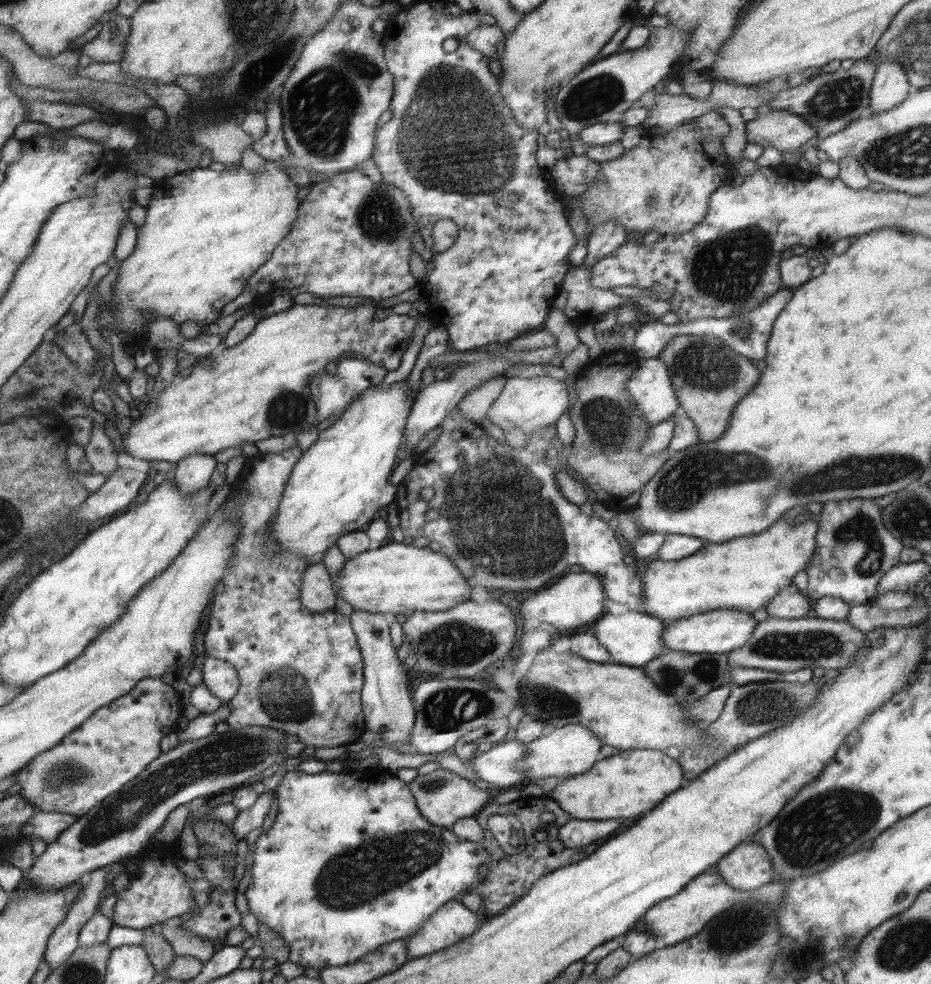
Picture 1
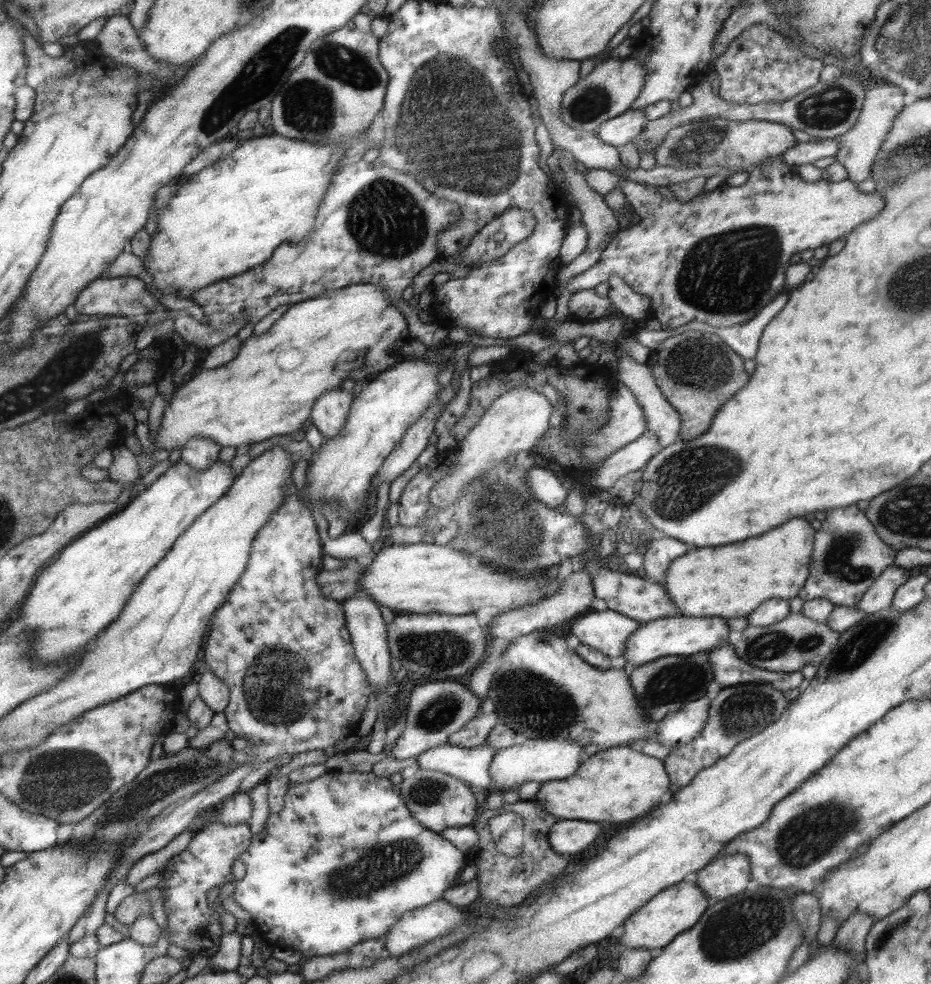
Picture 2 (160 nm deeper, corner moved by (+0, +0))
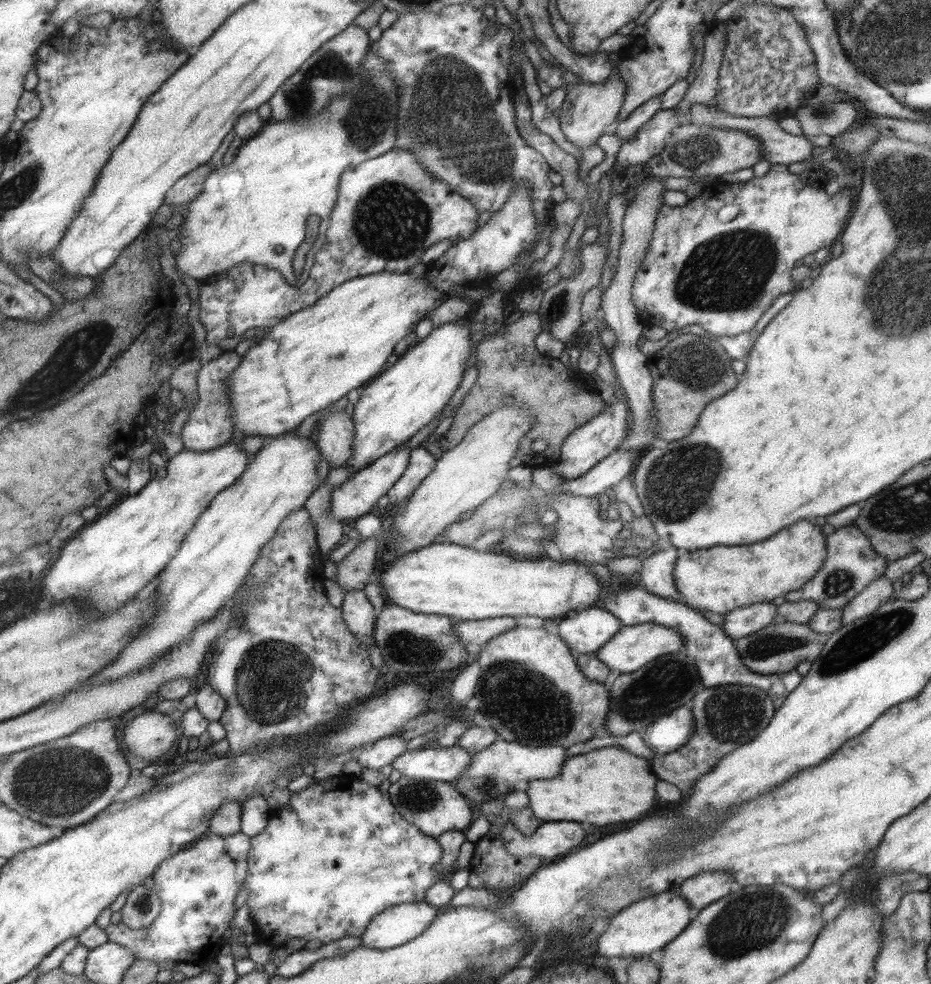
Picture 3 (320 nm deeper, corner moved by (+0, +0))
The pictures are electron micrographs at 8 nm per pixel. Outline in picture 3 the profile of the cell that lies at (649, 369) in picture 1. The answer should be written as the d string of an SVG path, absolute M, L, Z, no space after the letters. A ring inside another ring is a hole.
M616 398L609 405L605 406L602 412L597 416L588 420L583 426L578 426L569 436L565 437L565 440L561 443L559 456L549 466L555 470L553 474L557 474L564 480L574 479L582 474L585 474L594 464L597 464L600 460L603 460L607 455L610 455L618 444L623 440L625 434L625 416L626 412L629 412L627 404L621 403Z

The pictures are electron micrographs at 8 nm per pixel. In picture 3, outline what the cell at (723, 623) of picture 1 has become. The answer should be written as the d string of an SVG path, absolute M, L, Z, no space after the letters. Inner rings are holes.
M642 623L634 626L622 626L619 632L615 632L605 644L602 644L595 652L597 660L600 660L609 670L617 670L620 673L629 673L641 668L647 661L656 656L675 653L682 648L682 638L673 629L659 627L653 623Z

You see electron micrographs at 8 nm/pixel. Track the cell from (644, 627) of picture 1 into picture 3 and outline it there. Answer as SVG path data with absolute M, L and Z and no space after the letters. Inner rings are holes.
M587 607L559 619L559 638L573 654L594 653L621 627L604 608Z

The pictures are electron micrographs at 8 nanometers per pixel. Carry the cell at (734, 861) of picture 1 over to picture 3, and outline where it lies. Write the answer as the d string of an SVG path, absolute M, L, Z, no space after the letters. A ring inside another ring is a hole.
M713 870L686 879L676 890L690 904L690 908L700 911L705 905L727 896L733 882L732 876L727 876L724 870Z

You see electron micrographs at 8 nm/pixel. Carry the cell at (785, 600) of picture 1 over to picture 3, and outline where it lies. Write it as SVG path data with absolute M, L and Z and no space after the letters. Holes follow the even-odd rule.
M771 602L743 605L723 614L719 628L729 638L740 639L769 626L775 614L776 606Z

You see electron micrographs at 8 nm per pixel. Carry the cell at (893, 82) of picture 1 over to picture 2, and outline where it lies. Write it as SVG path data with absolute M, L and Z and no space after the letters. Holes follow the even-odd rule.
M878 81L873 89L869 89L865 93L862 109L855 124L848 131L834 138L837 141L837 147L839 147L835 162L845 168L847 180L858 184L863 180L872 178L874 175L875 155L877 155L887 132L890 131L893 119L901 112L907 102L905 98L908 97L901 92L899 87L883 81Z

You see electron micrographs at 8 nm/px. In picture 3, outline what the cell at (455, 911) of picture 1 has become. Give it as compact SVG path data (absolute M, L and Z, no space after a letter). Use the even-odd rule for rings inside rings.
M422 900L385 907L368 920L358 939L363 947L381 950L405 944L419 936L438 911Z

